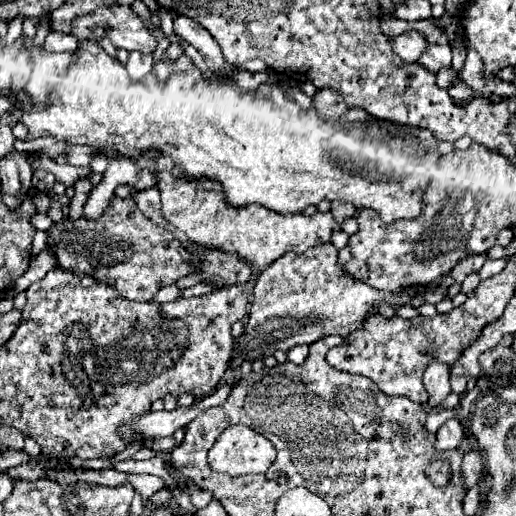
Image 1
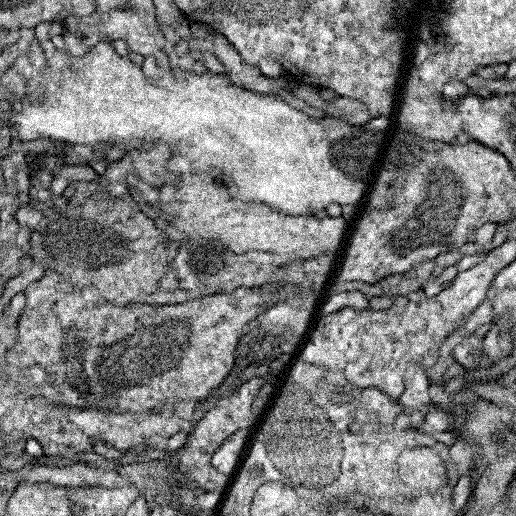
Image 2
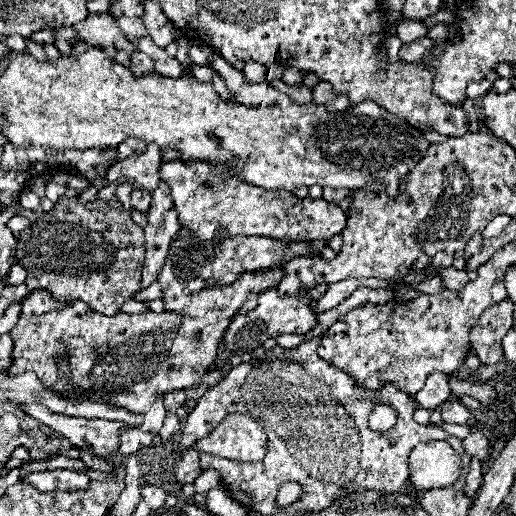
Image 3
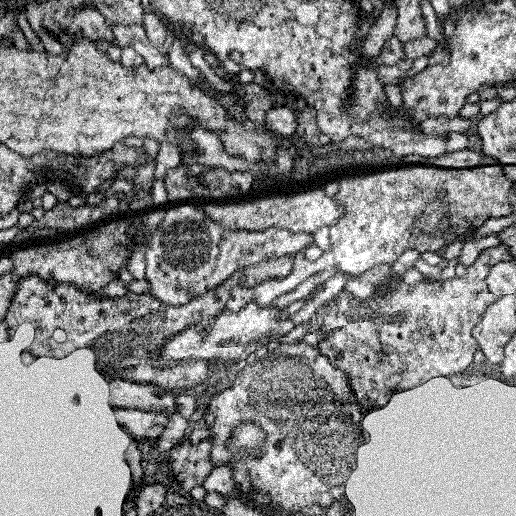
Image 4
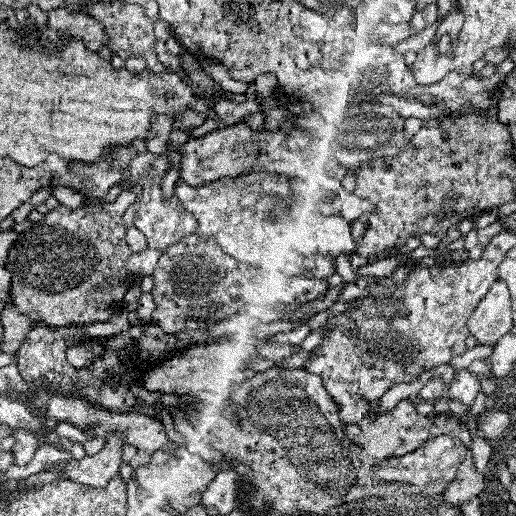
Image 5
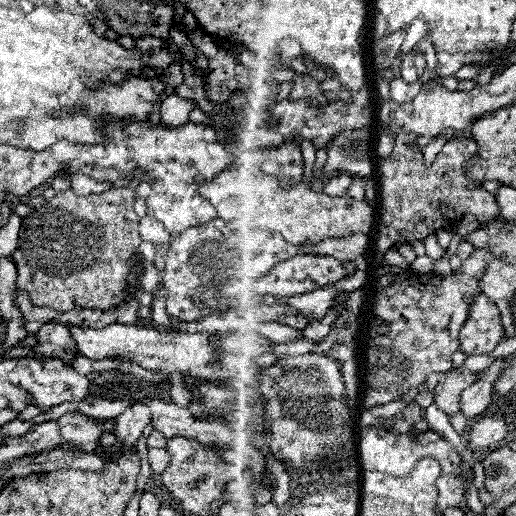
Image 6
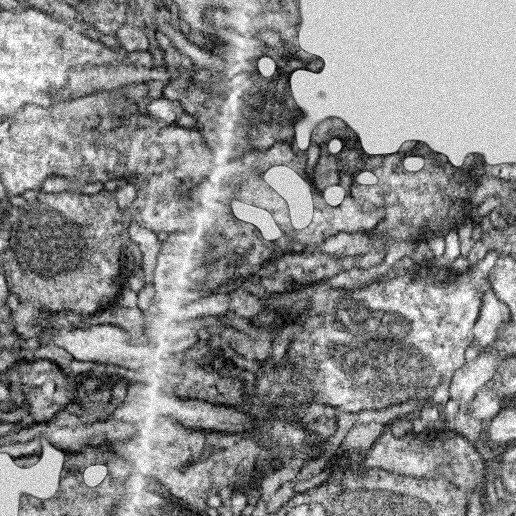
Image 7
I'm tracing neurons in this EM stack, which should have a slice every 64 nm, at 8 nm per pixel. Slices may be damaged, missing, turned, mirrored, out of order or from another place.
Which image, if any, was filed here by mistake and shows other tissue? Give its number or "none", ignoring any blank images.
none

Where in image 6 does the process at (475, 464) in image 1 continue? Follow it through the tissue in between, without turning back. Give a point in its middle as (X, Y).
(491, 429)

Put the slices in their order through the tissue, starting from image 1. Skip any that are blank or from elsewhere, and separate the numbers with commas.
1, 2, 3, 4, 5, 6, 7

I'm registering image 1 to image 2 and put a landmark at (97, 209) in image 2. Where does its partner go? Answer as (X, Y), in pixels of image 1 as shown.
(98, 209)

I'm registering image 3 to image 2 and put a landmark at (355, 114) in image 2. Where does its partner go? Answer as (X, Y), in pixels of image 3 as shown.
(341, 98)

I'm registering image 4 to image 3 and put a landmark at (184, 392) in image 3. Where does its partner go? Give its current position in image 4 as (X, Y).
(190, 393)

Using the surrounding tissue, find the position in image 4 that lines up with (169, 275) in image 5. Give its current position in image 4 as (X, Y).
(161, 243)

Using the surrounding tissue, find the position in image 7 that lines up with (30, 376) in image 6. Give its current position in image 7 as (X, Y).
(20, 378)

